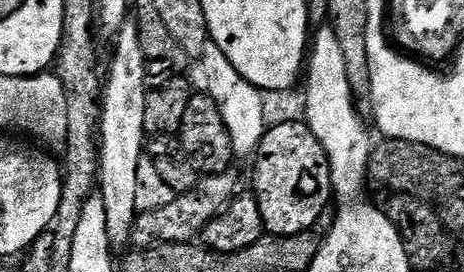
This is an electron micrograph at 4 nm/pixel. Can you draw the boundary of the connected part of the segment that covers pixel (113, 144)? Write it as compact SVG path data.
M128 19L114 34L111 66L105 69L105 84L99 114L99 174L97 193L105 203L105 223L112 246L131 245L137 207L137 167L145 160L145 99L149 92L147 60L141 51L141 35L134 19Z

